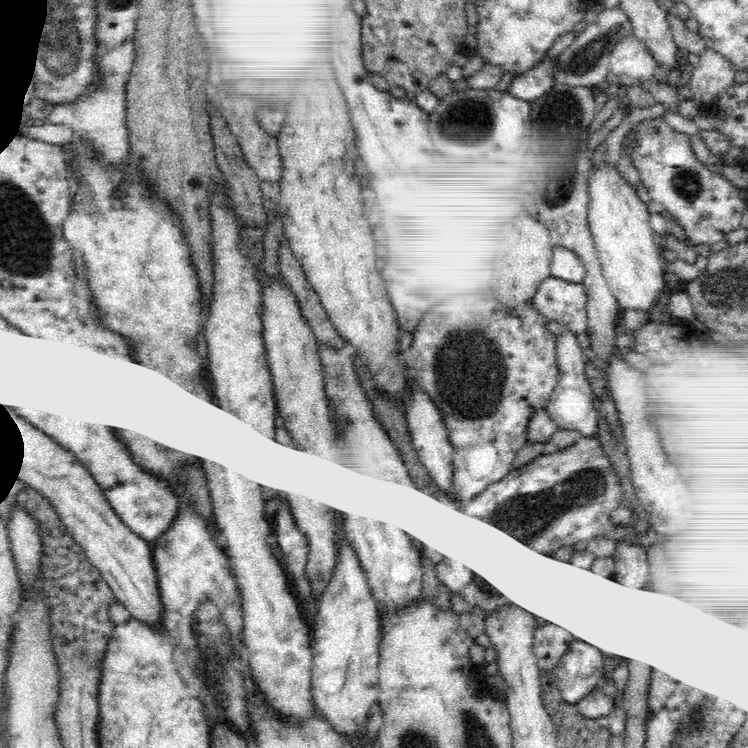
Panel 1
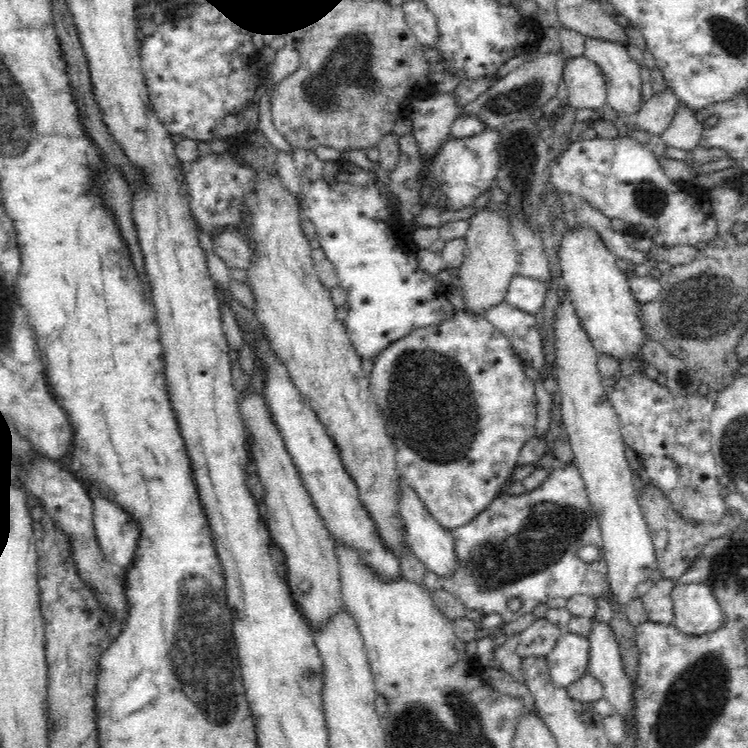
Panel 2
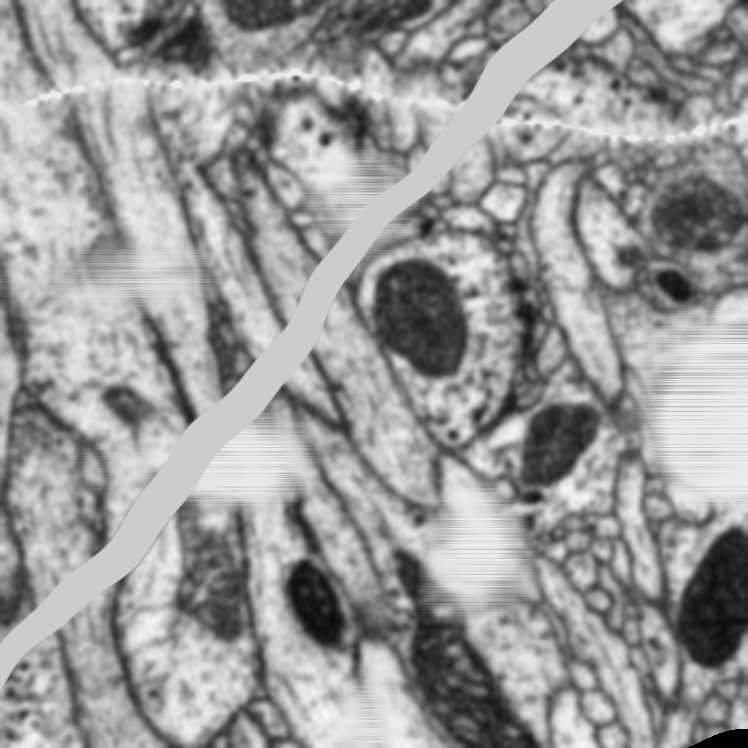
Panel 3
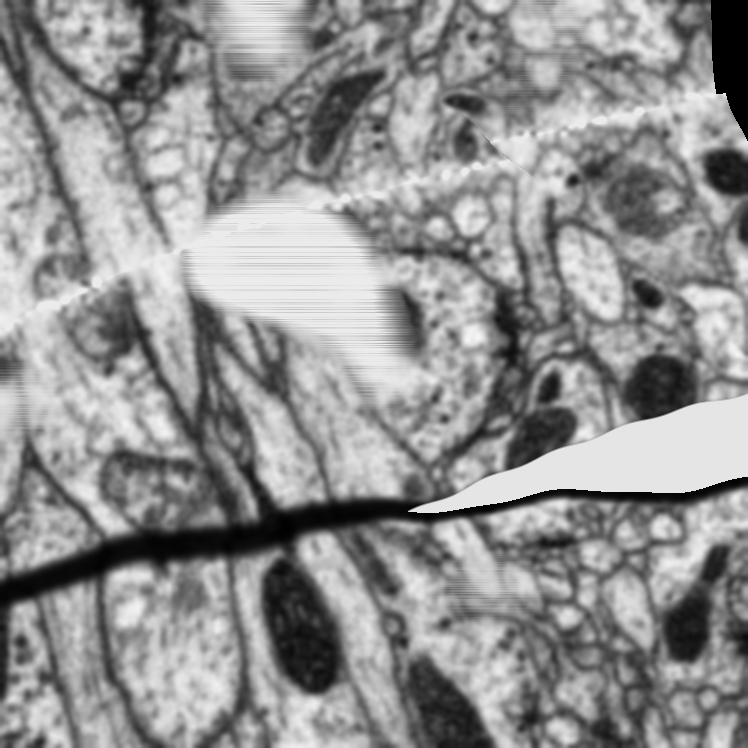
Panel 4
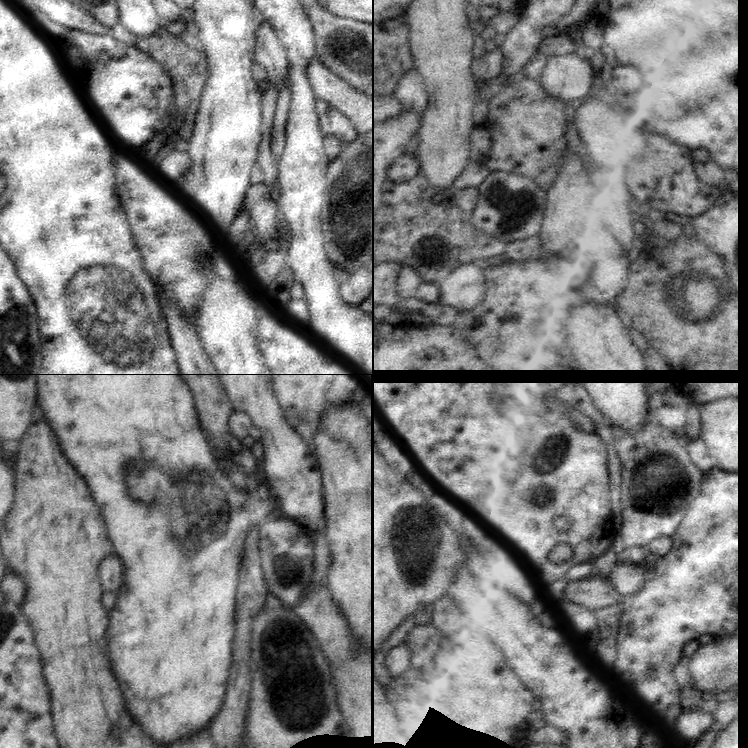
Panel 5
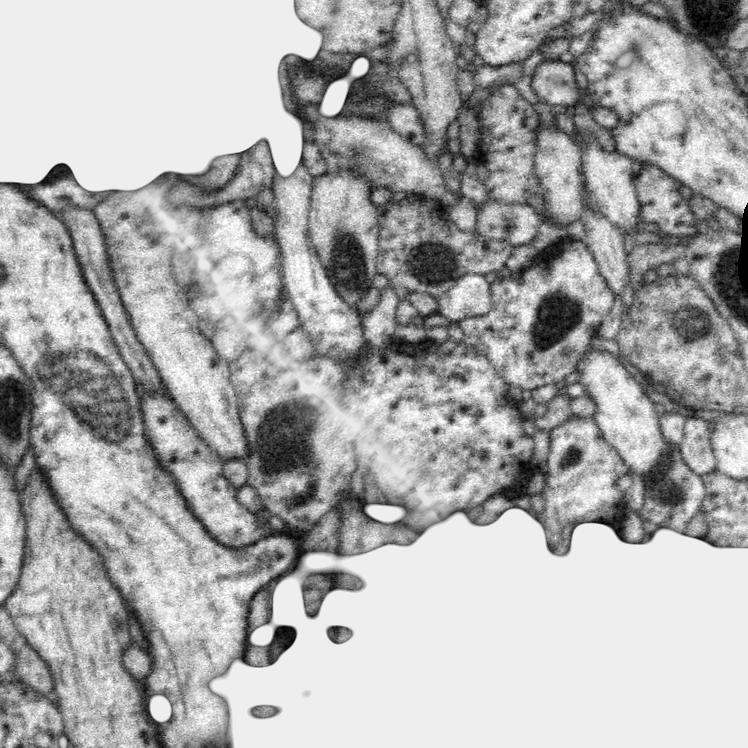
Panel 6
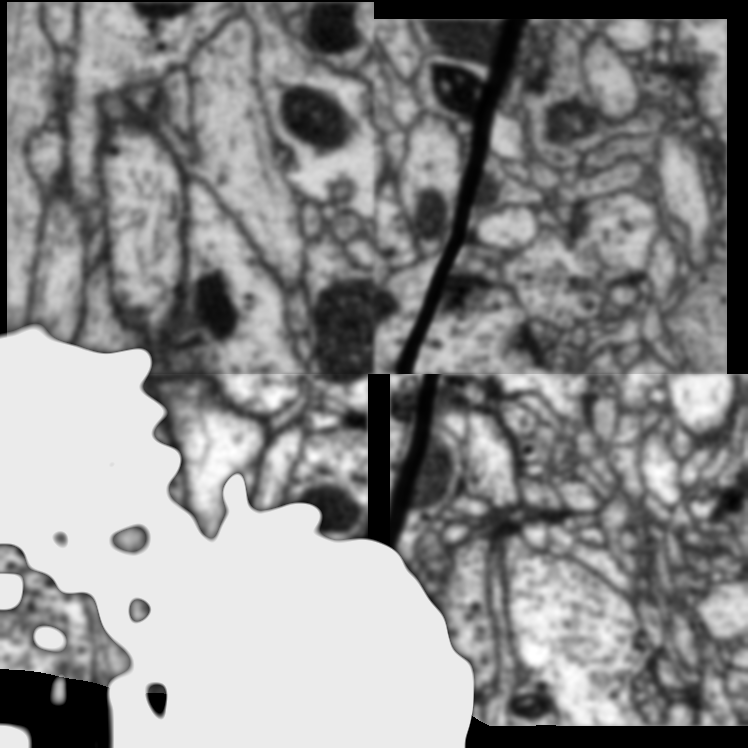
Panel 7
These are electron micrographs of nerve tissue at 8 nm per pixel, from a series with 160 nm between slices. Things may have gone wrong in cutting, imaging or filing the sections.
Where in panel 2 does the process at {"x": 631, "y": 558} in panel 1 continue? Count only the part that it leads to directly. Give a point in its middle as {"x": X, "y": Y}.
{"x": 606, "y": 665}

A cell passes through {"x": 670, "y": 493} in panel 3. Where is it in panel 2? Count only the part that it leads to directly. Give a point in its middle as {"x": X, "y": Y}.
{"x": 696, "y": 610}

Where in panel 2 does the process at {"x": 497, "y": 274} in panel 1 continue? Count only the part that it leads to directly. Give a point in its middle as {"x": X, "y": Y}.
{"x": 491, "y": 259}

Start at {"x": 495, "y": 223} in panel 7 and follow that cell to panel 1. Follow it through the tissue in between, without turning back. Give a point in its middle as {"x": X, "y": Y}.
{"x": 566, "y": 266}

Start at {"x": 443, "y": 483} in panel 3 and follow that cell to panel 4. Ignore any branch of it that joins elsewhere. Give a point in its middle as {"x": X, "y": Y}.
{"x": 459, "y": 536}

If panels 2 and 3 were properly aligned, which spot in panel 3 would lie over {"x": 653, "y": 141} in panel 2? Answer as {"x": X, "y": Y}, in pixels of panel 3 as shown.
{"x": 620, "y": 52}

